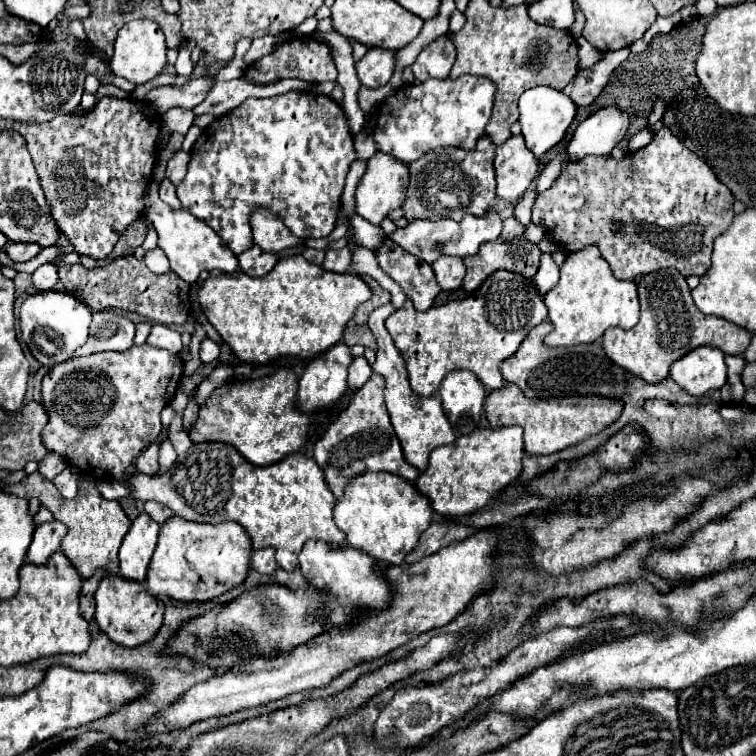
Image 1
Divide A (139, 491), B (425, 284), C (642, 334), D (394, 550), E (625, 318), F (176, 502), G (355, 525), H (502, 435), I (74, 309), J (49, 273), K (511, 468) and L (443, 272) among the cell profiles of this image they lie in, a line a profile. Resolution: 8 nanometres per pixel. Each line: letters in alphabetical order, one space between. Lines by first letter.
A F
B
C
D G
E
H K
I
J
L

